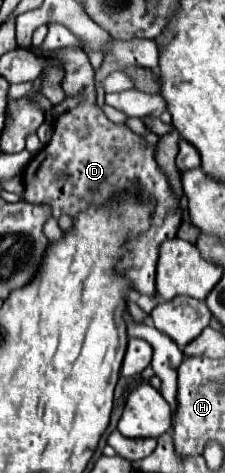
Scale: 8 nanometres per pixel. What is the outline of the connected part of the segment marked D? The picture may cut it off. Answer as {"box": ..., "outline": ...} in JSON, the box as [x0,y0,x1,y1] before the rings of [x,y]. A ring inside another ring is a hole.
{"box":[24,47,182,295],"outline":[[[62,47],[54,53],[54,59],[60,61],[64,69],[62,89],[68,97],[80,97],[80,103],[58,115],[52,129],[52,137],[42,151],[38,151],[32,161],[26,165],[24,179],[24,199],[28,203],[42,203],[52,209],[52,215],[58,219],[62,213],[76,217],[80,211],[88,207],[88,203],[104,203],[114,191],[126,191],[134,185],[134,189],[148,189],[154,197],[154,215],[150,229],[136,237],[130,243],[128,259],[122,261],[122,273],[134,283],[138,293],[154,295],[154,273],[158,263],[160,243],[166,239],[174,239],[182,221],[180,203],[174,197],[166,175],[160,171],[154,159],[154,145],[146,147],[142,137],[132,133],[126,125],[112,123],[102,109],[96,105],[96,87],[94,87],[94,69],[88,61],[88,55],[80,47]],[[74,169],[74,177],[72,171]]]}

